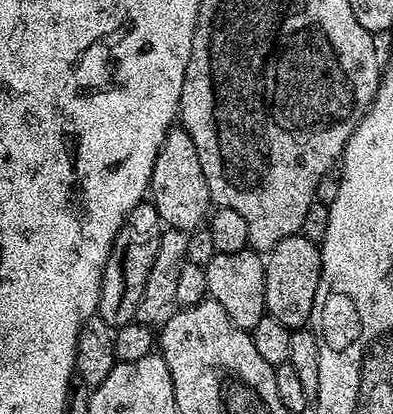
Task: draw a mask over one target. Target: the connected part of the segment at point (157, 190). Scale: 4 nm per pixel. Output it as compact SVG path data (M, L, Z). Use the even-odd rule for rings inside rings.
M170 130L165 135L163 146L155 158L149 192L162 225L188 234L206 223L211 212L209 187L203 166L199 166L199 154L195 150L195 142L191 142L191 134L183 130Z

